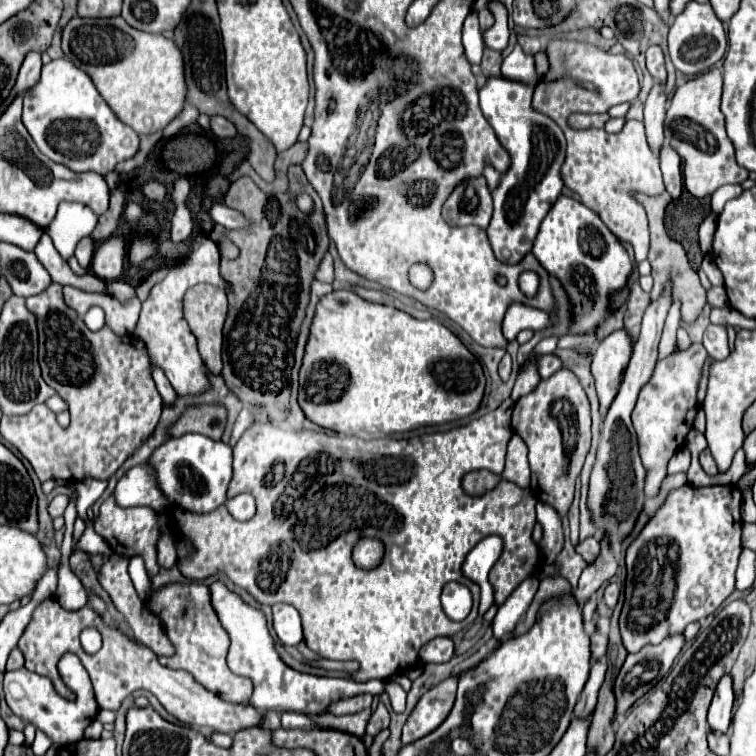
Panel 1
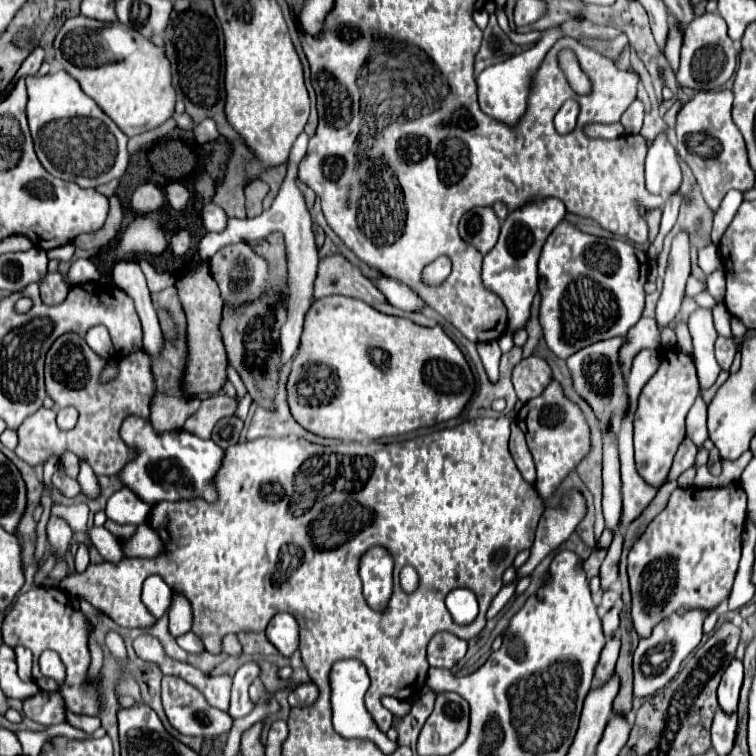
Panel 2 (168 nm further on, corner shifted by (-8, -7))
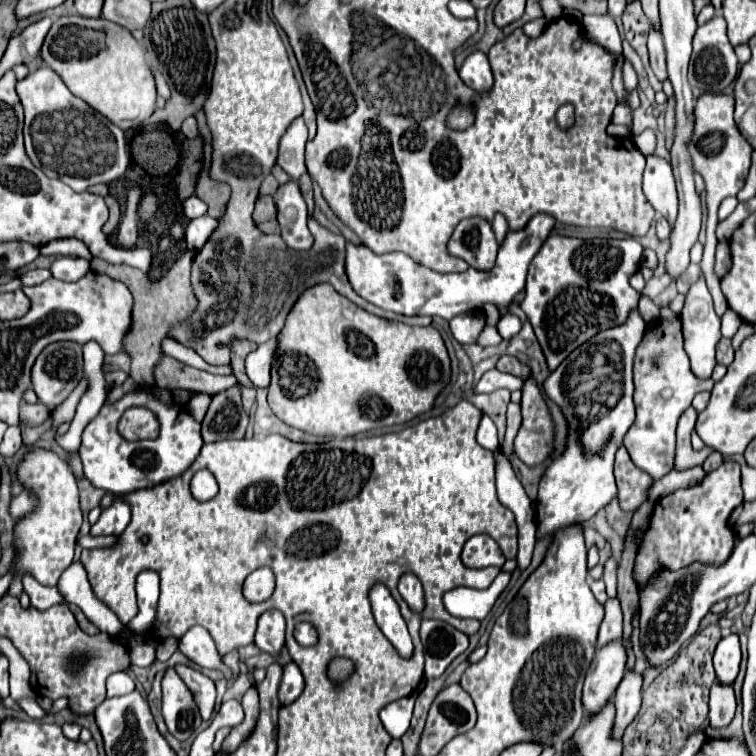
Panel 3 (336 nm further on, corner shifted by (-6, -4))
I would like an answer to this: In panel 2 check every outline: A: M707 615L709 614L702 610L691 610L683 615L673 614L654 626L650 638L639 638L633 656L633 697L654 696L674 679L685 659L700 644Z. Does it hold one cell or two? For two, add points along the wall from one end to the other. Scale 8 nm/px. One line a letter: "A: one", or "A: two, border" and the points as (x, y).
A: one

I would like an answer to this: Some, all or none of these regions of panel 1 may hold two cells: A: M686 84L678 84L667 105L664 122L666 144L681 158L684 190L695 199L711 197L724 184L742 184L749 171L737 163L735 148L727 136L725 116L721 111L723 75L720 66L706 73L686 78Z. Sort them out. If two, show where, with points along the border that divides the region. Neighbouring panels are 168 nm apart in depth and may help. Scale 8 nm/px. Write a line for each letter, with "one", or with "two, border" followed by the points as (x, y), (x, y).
A: one

